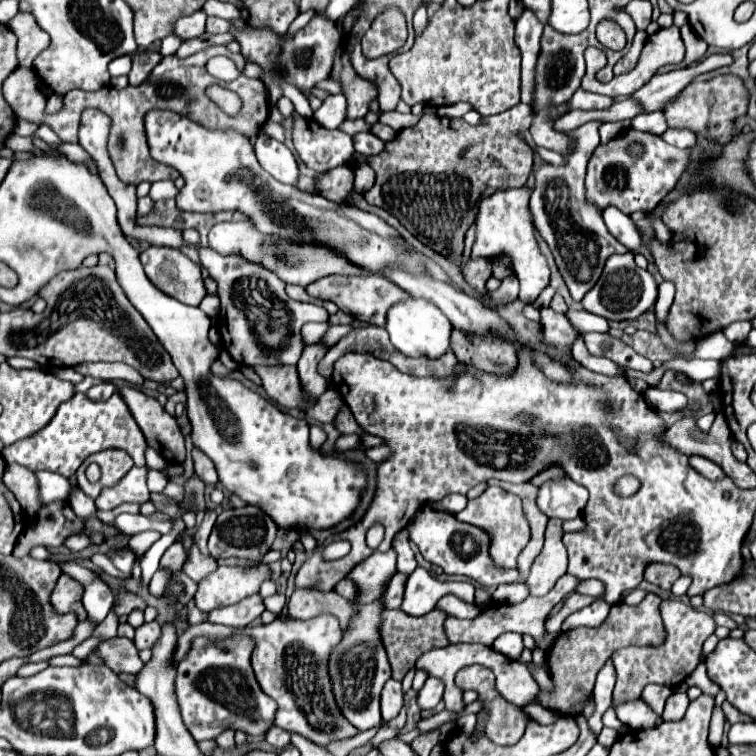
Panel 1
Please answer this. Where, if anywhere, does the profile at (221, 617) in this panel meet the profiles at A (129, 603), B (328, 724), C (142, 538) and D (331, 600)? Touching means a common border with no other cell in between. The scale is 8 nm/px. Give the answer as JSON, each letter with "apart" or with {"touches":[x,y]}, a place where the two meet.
{"A":"apart","B":{"touches":[227,625]},"C":"apart","D":"apart"}

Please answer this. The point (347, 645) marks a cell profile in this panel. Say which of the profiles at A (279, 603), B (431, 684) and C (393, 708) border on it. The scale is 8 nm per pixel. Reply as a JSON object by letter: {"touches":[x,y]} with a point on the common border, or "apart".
{"A":"apart","B":"apart","C":{"touches":[380,702]}}

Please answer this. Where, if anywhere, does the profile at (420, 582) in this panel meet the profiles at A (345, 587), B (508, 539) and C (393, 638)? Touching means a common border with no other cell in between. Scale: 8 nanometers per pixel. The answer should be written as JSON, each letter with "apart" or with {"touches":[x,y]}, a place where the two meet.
{"A":"apart","B":"apart","C":{"touches":[415,615]}}

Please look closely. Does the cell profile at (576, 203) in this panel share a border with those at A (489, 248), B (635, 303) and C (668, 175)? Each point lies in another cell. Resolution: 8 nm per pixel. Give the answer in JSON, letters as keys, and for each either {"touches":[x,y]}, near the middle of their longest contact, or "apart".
{"A":{"touches":[531,211]},"B":{"touches":[601,273]},"C":{"touches":[585,183]}}

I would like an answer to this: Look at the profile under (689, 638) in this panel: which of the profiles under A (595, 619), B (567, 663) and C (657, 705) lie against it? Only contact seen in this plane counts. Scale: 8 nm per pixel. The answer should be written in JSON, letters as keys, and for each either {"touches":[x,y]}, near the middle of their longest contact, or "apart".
{"A":"apart","B":{"touches":[648,644]},"C":{"touches":[656,684]}}

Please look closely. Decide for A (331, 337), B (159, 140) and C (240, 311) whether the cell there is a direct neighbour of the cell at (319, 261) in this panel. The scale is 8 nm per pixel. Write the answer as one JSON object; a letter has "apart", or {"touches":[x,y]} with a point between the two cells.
{"A":"apart","B":{"touches":[307,245]},"C":{"touches":[249,259]}}

